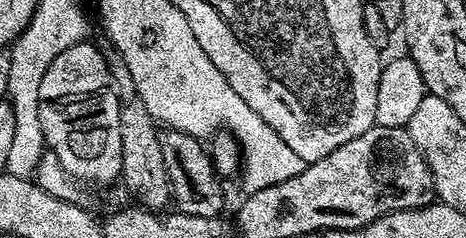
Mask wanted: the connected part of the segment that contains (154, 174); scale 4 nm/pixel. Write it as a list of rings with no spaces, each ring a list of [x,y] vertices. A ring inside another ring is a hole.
[[[113,46],[102,49],[101,56],[107,59],[106,71],[113,85],[114,95],[119,102],[119,125],[121,126],[121,184],[127,187],[136,205],[152,210],[163,210],[172,203],[171,183],[165,170],[165,158],[161,154],[159,134],[160,125],[149,114],[145,102],[141,102],[141,94],[137,94],[137,86],[133,86],[133,74],[129,74],[129,66],[121,58],[121,54]]]

